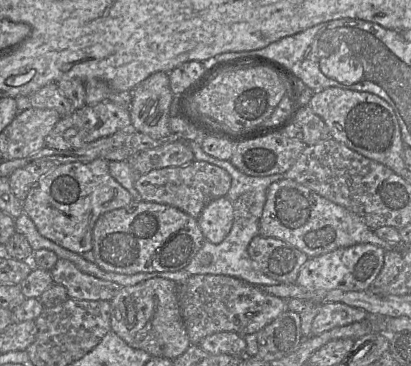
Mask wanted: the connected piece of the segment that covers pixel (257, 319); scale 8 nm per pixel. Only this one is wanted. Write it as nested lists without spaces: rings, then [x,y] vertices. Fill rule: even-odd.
[[[195,274],[177,283],[177,300],[191,344],[217,332],[256,334],[288,310],[287,301],[266,293],[259,286],[226,275]]]

